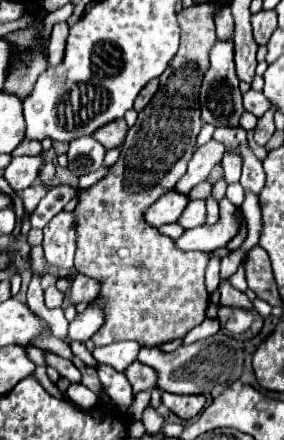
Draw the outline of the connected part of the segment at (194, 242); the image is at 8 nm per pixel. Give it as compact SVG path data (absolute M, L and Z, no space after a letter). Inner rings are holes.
M227 198L219 202L219 208L221 208L221 218L217 224L187 230L179 240L175 240L177 248L211 252L211 250L227 246L227 242L239 234L243 220L237 214L241 212L241 208L231 204Z

